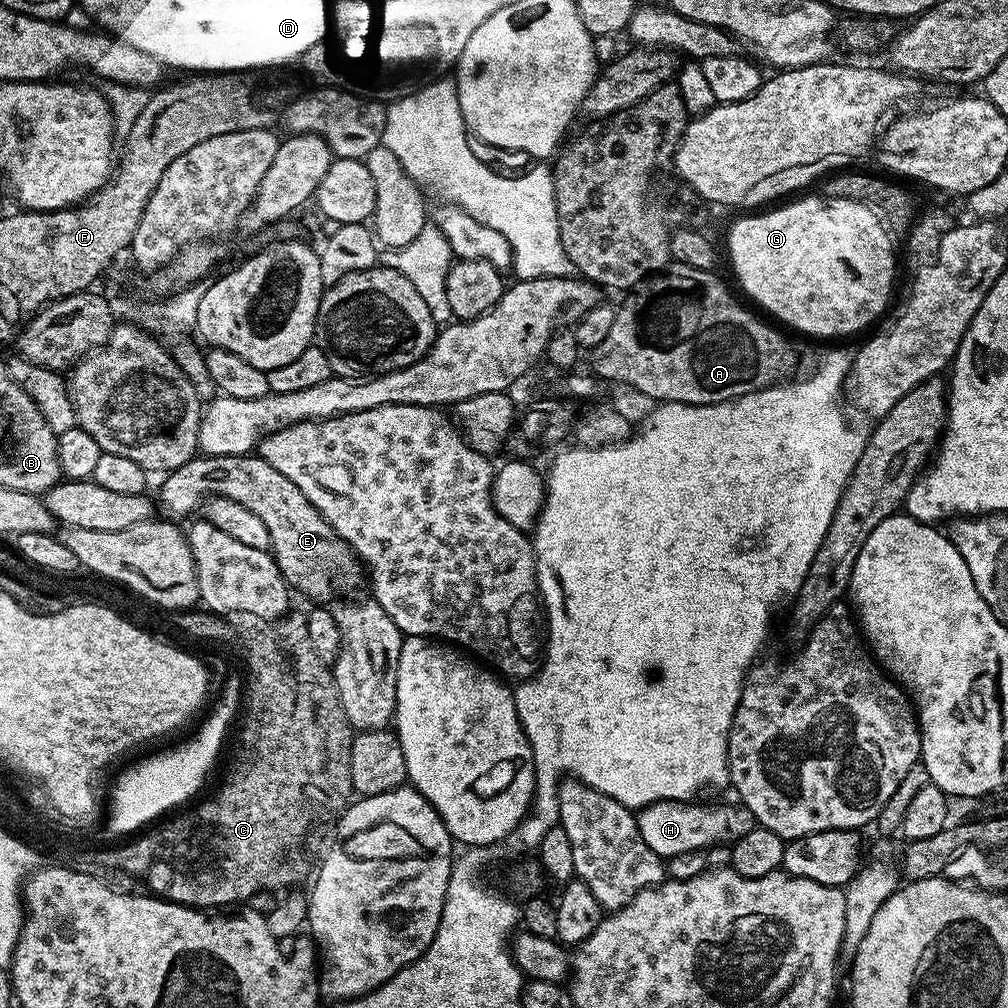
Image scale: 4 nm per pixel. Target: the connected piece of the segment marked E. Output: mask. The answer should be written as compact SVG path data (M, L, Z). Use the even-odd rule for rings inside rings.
M197 454L190 462L186 462L186 466L178 466L173 472L167 473L163 480L164 485L160 488L160 504L164 507L165 517L188 516L196 507L197 511L209 498L225 496L238 502L238 506L246 506L250 514L262 518L266 530L270 530L270 542L272 543L270 551L276 558L280 573L288 581L289 589L296 591L297 588L302 595L316 600L312 602L328 602L324 600L331 598L332 591L348 592L351 588L358 587L360 578L363 579L362 565L356 559L356 553L352 551L352 547L328 525L326 518L322 518L320 511L308 501L306 494L302 494L302 490L298 490L298 486L294 486L294 482L290 482L290 478L286 478L286 474L278 474L278 470L274 470L274 466L270 466L270 462L266 462L258 454L246 456Z

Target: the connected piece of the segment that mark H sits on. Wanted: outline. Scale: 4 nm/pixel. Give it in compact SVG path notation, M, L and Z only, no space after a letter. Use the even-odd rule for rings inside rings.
M659 800L646 805L635 813L638 834L642 834L646 846L650 846L650 850L654 850L654 854L658 854L661 858L669 858L668 856L688 856L691 852L700 852L703 848L714 847L715 844L731 846L736 843L736 840L757 827L754 814L750 814L748 807L739 802L728 805L696 803L700 802L693 802L692 800Z

